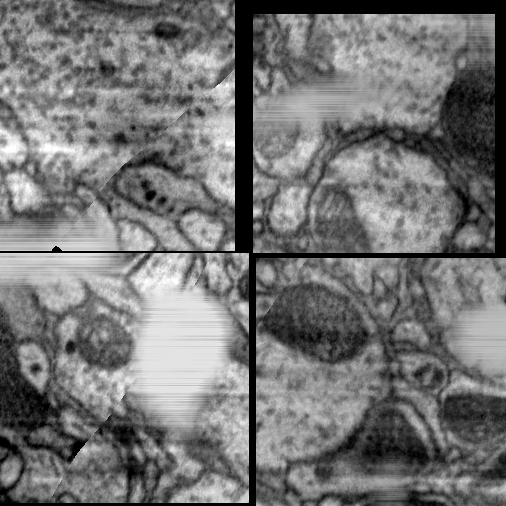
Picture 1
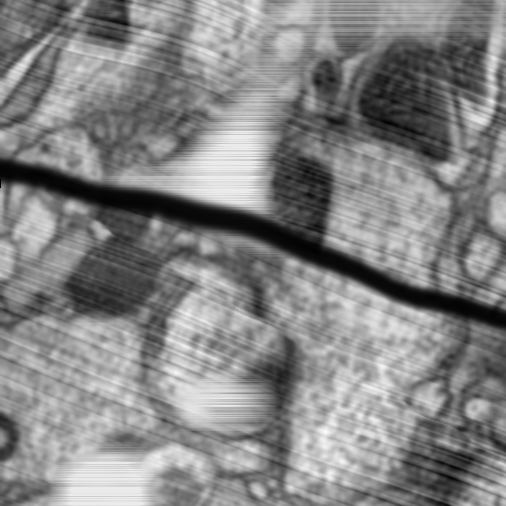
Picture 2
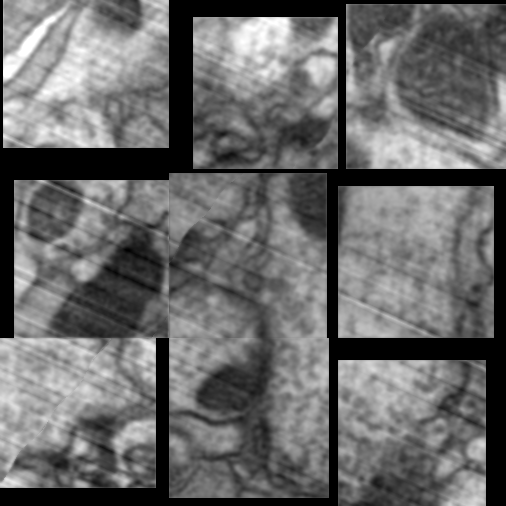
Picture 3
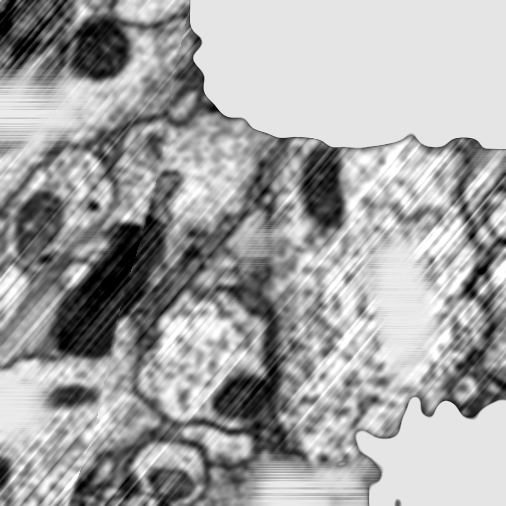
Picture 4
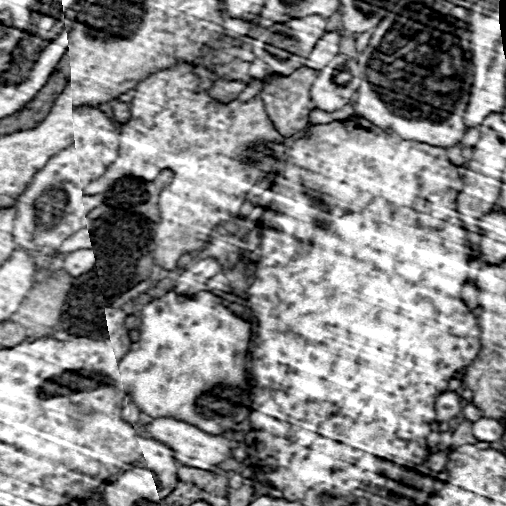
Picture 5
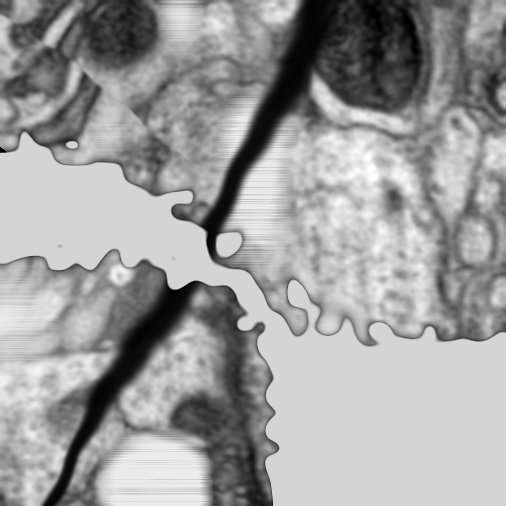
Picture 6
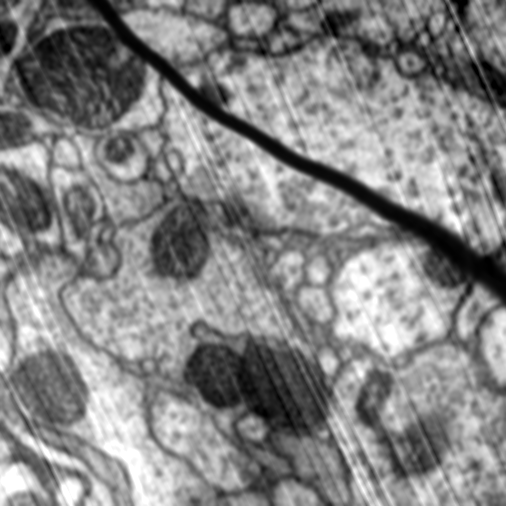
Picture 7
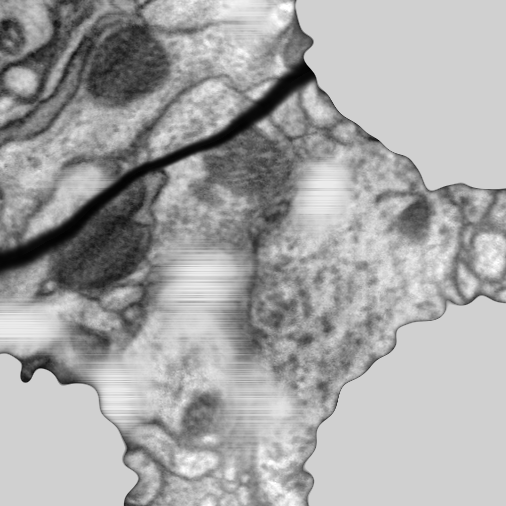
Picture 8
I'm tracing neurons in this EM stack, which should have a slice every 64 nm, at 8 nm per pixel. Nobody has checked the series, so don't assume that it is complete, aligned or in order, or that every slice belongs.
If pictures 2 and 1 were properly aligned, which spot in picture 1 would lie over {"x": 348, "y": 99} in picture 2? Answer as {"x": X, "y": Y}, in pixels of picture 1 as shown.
{"x": 398, "y": 394}

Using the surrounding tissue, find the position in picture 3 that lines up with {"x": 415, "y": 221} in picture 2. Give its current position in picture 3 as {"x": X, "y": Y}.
{"x": 434, "y": 210}

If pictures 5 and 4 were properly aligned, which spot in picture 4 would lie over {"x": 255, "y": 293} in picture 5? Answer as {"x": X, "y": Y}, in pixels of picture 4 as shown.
{"x": 267, "y": 290}

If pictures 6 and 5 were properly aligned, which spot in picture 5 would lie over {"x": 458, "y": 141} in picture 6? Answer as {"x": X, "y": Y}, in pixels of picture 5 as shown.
{"x": 491, "y": 147}

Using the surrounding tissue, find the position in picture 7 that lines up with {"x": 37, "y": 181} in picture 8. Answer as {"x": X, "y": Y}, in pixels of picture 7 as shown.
{"x": 175, "y": 472}

